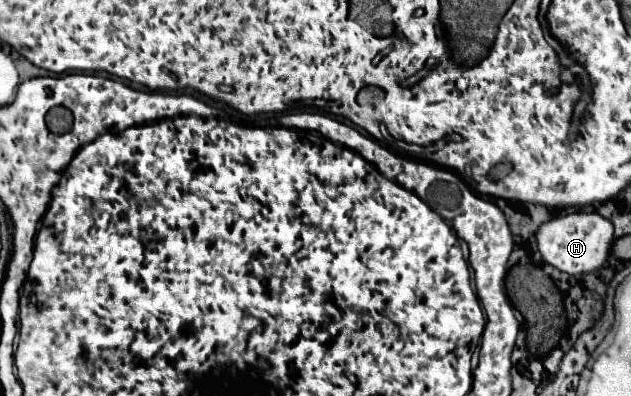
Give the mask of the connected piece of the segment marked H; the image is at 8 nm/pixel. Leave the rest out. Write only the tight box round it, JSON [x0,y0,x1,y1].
[537,213,613,275]

